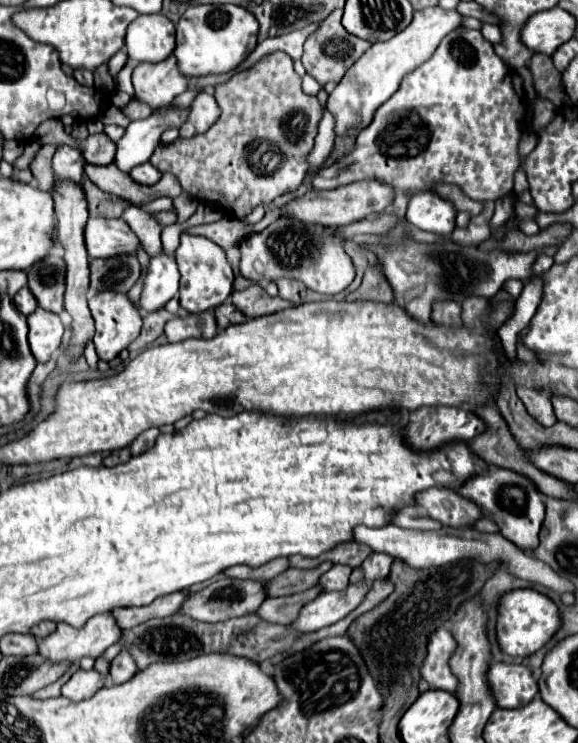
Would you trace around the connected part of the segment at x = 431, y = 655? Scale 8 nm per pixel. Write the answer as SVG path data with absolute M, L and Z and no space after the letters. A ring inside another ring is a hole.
M439 627L429 635L421 665L421 677L431 685L431 689L443 689L455 693L457 679L447 663L453 651L455 651L455 641L447 627Z

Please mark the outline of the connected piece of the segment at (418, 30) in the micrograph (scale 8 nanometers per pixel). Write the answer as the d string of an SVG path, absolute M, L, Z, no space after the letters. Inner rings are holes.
M427 7L423 11L415 11L413 21L401 33L397 33L389 41L373 43L361 55L361 59L347 69L341 83L327 99L327 111L335 117L335 143L329 153L333 163L339 163L347 153L355 149L357 135L373 121L375 111L399 89L401 79L411 73L411 69L427 61L435 53L439 41L459 25L461 15L457 11L445 11L441 7Z

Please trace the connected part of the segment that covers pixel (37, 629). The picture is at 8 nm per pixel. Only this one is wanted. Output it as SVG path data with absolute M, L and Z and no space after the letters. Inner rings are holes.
M43 621L43 623L39 623L39 625L35 625L35 627L31 627L31 635L35 637L35 639L43 639L43 637L47 637L47 635L51 635L55 631L55 623L53 621Z

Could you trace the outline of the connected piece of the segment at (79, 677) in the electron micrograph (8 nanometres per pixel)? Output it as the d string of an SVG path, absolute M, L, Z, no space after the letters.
M79 669L79 671L63 685L61 695L67 697L67 699L71 699L73 703L79 703L79 701L91 697L91 693L95 693L99 687L103 687L105 681L107 681L107 679L105 679L103 675L99 675L97 671L93 671L93 669L91 669L91 671Z

